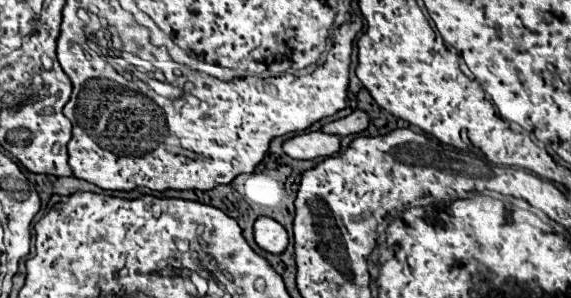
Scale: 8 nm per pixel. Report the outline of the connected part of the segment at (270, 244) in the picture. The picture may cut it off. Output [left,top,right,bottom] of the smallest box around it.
[255,216,287,254]

